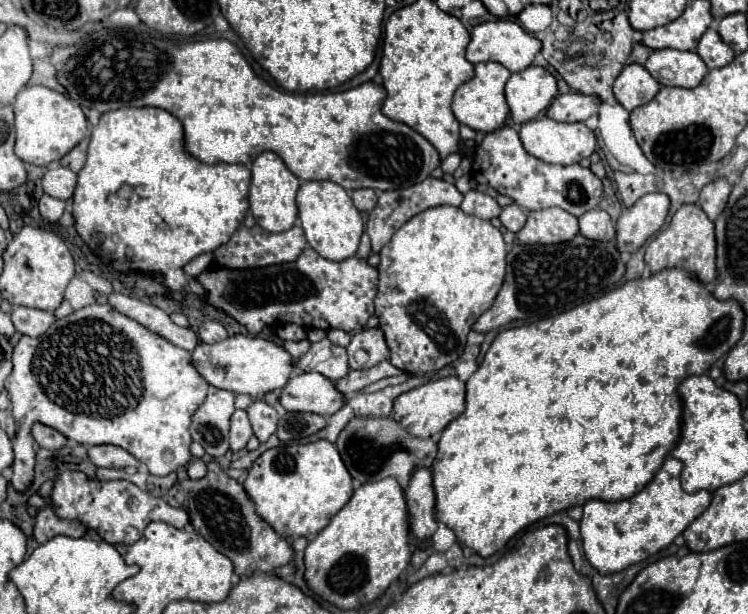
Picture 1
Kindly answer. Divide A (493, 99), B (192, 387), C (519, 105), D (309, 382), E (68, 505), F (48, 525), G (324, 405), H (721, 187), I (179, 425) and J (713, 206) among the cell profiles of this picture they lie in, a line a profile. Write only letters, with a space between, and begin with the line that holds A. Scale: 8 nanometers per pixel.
A
B I
C
D G
E
F
H J

